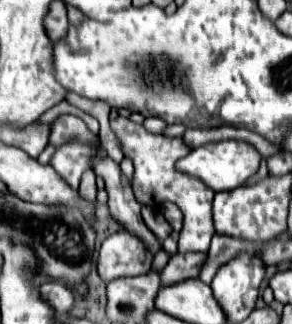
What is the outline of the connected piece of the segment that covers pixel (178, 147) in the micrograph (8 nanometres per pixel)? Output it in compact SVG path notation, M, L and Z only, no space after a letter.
M116 117L110 121L112 131L122 141L122 151L126 157L134 163L134 175L132 175L132 191L140 205L148 207L160 207L162 203L170 201L178 205L178 209L184 213L184 227L182 235L178 239L178 253L206 253L210 247L210 239L214 235L212 227L212 199L214 191L208 189L198 179L192 179L188 175L180 175L174 165L178 159L182 159L190 149L182 143L180 137L164 137L164 135L152 135L144 131L142 125L132 123L126 117Z

